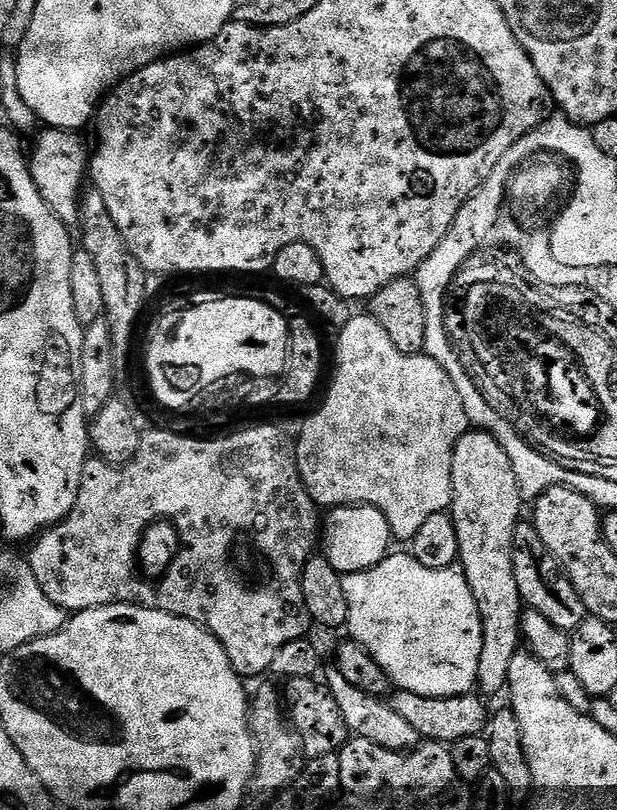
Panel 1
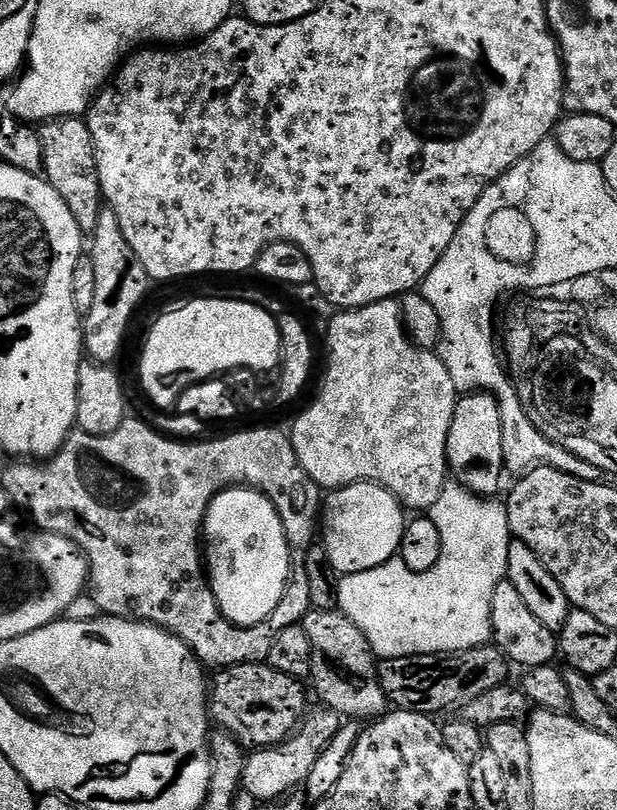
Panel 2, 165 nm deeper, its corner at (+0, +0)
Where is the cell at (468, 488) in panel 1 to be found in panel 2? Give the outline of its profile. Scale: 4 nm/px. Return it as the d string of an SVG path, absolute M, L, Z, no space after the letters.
M469 392L456 401L454 422L446 438L448 467L455 479L476 496L496 498L501 494L500 483L506 477L502 446L502 414L491 392Z

